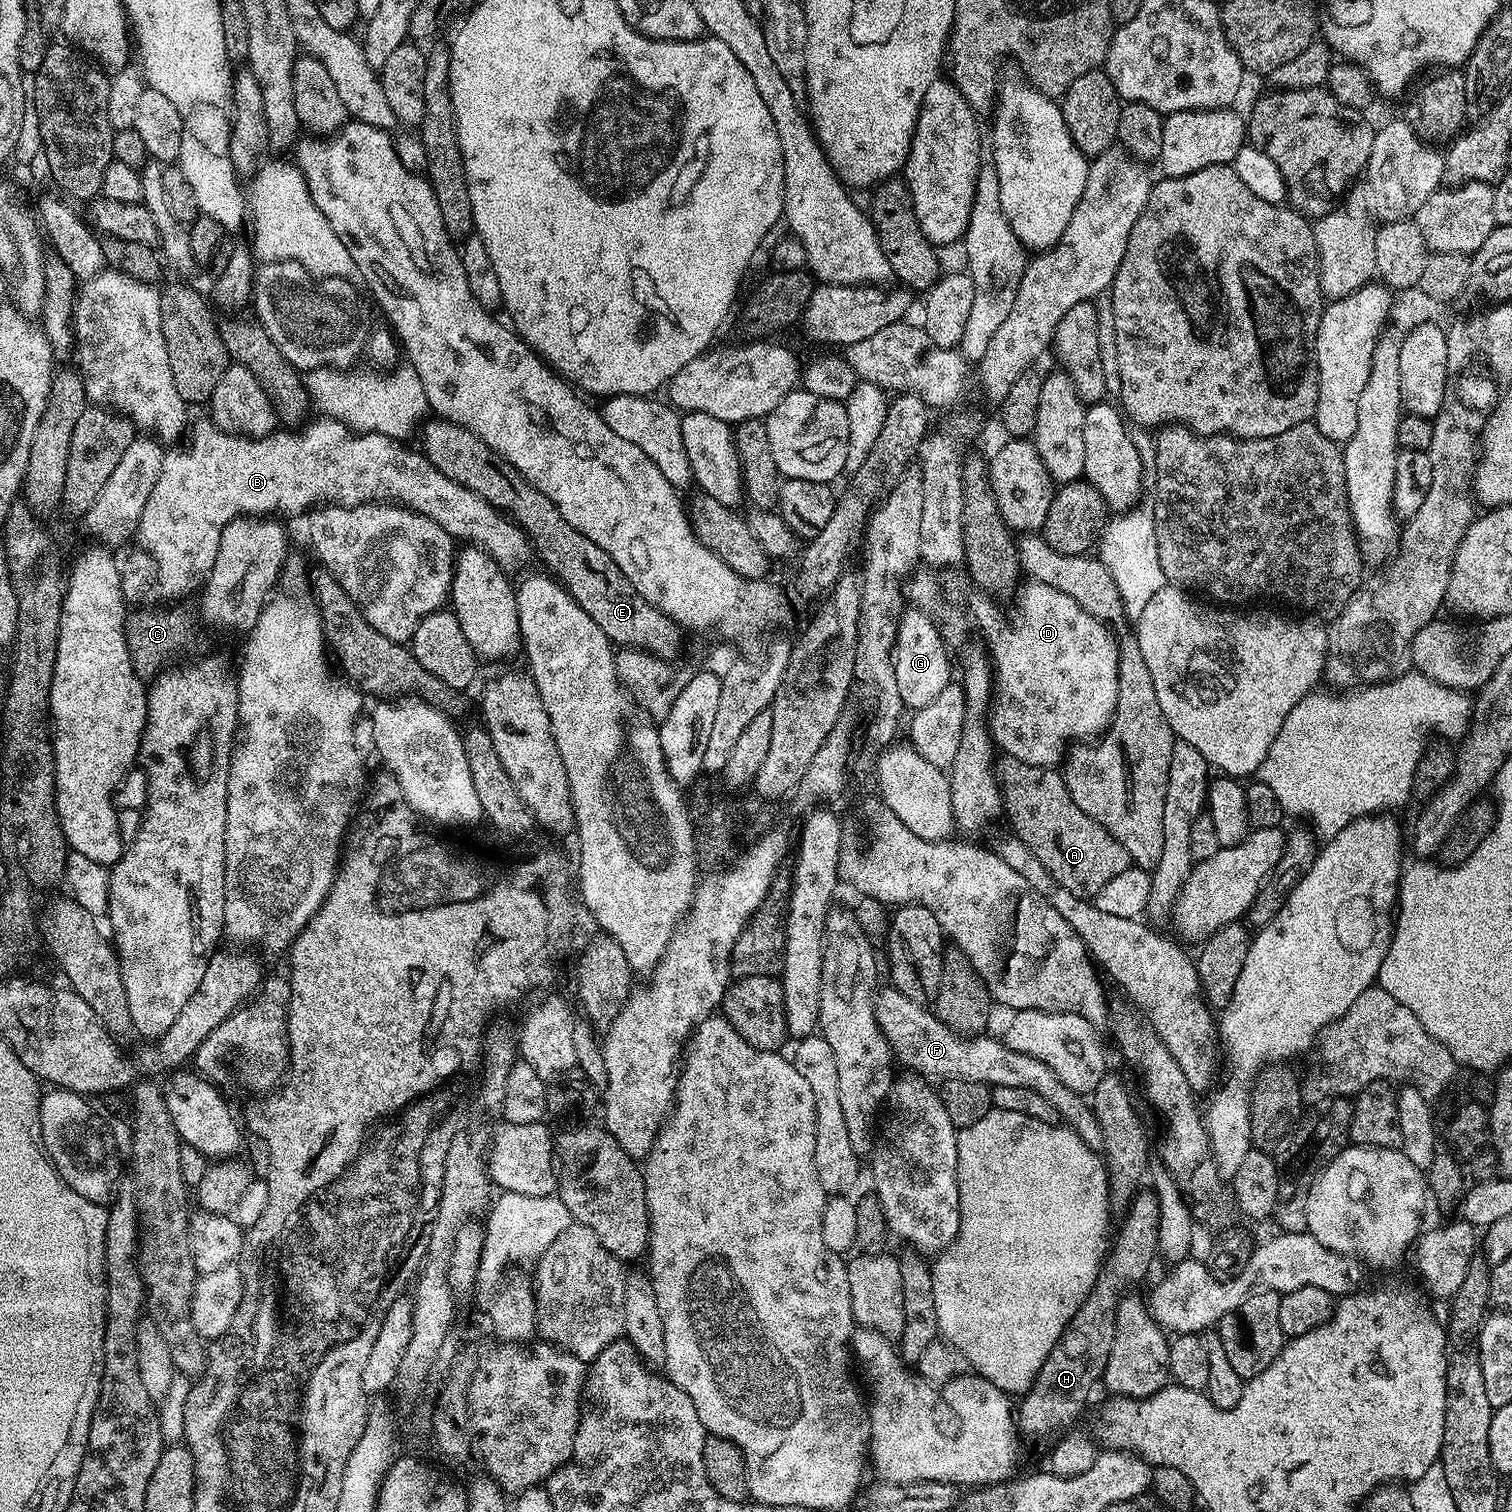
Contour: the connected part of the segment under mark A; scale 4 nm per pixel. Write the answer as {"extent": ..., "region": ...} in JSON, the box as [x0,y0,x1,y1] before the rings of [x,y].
{"extent":[994,755,1130,898],"region":[[[1001,755],[995,761],[994,771],[1000,784],[1002,812],[1006,820],[1008,816],[1009,822],[1012,823],[1011,831],[1032,851],[1034,858],[1038,858],[1038,862],[1046,866],[1049,874],[1059,884],[1066,886],[1066,890],[1070,890],[1078,898],[1095,897],[1100,889],[1106,886],[1108,880],[1130,867],[1128,855],[1121,844],[1102,825],[1094,822],[1094,818],[1090,818],[1085,812],[1078,810],[1078,806],[1074,806],[1066,790],[1064,777],[1055,767],[1030,766],[1013,756]]]}

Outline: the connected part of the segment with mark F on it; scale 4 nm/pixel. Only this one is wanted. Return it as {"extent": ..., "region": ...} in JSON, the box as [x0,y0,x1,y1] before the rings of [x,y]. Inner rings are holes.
{"extent":[876,986,1104,1153],"region":[[[891,986],[881,987],[876,1000],[876,1021],[892,1048],[893,1057],[905,1064],[904,1068],[925,1078],[940,1076],[941,1081],[965,1080],[975,1084],[998,1086],[1022,1086],[1042,1094],[1054,1110],[1058,1110],[1061,1121],[1090,1146],[1090,1150],[1099,1153],[1104,1146],[1102,1126],[1096,1117],[1091,1103],[1081,1093],[1062,1086],[1062,1082],[1044,1060],[1030,1054],[1018,1054],[1010,1050],[1003,1039],[996,1039],[987,1034],[962,1036],[950,1026],[946,1026],[936,1017],[931,1007],[910,1002],[902,993]]]}

